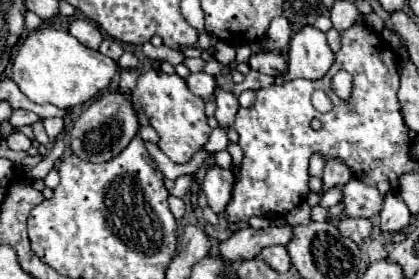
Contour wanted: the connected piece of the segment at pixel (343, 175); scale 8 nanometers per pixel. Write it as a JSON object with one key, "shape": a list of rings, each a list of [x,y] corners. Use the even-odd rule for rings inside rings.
{"shape":[[[328,158],[324,166],[324,176],[322,176],[322,182],[324,182],[322,190],[330,190],[332,186],[344,186],[352,178],[354,178],[352,170],[348,170],[348,166],[340,162],[340,158]]]}

